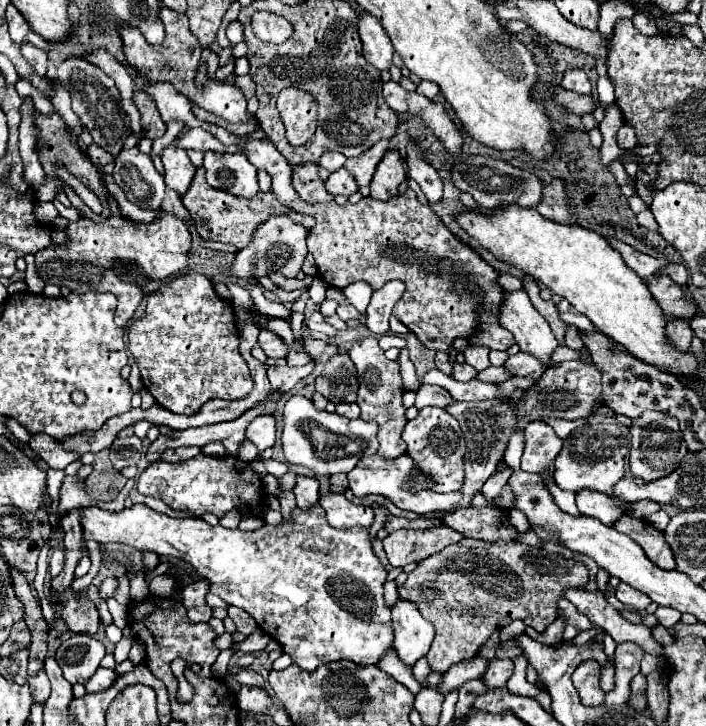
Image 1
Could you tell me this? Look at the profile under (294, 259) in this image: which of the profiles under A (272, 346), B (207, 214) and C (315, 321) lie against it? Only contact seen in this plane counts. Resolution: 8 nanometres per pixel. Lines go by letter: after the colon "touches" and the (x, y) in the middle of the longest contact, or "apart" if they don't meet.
A: apart
B: touches (268, 219)
C: apart

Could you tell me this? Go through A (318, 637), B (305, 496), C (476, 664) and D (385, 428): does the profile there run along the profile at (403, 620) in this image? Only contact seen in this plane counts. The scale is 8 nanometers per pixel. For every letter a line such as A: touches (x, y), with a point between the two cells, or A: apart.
A: touches (392, 627)
B: apart
C: apart
D: apart

